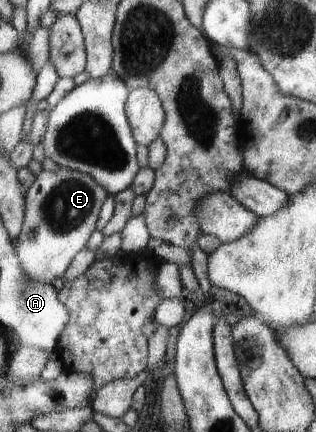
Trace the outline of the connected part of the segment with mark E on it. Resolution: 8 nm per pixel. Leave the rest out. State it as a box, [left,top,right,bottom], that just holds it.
[16,167,110,283]

